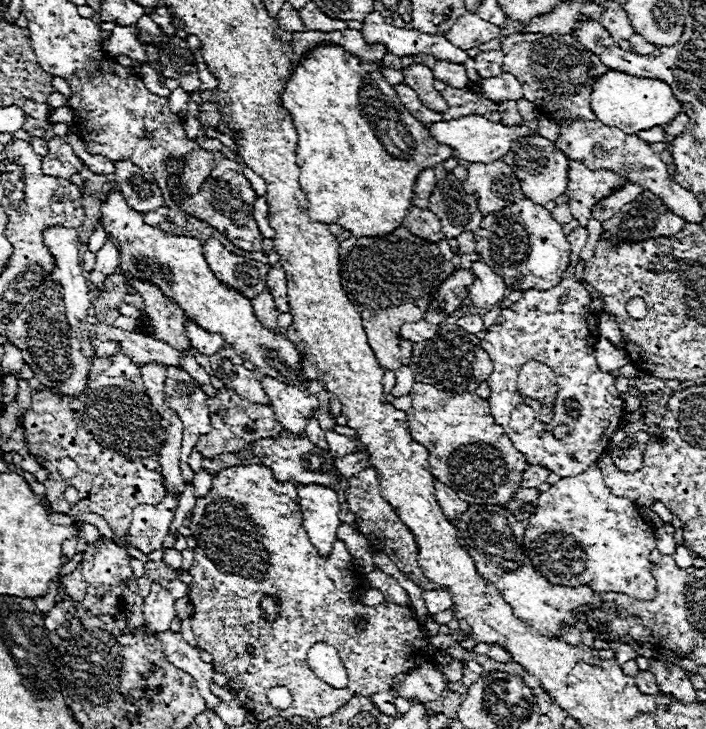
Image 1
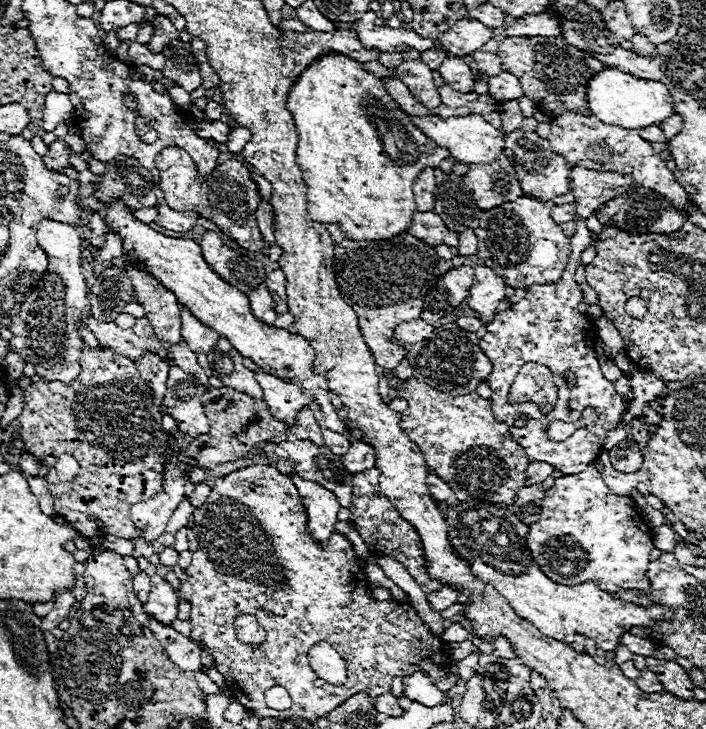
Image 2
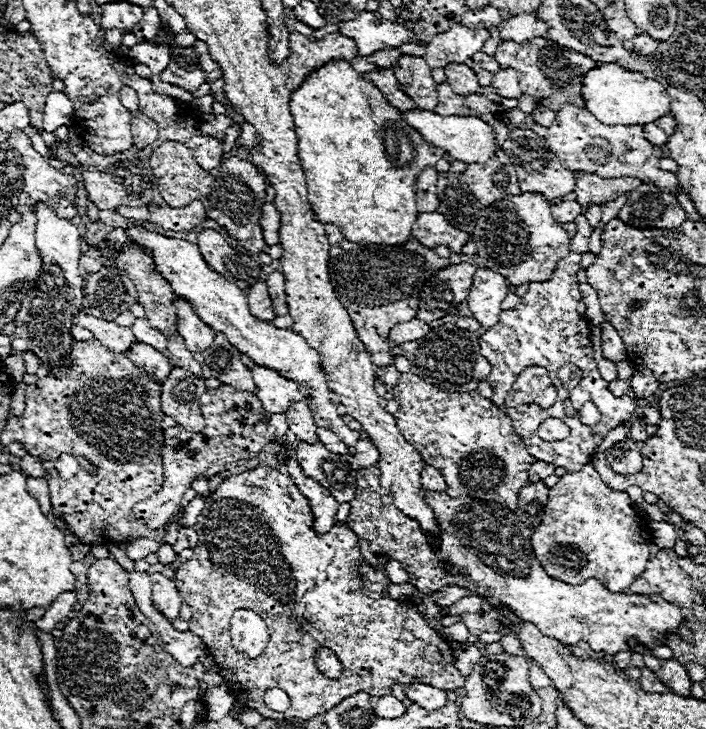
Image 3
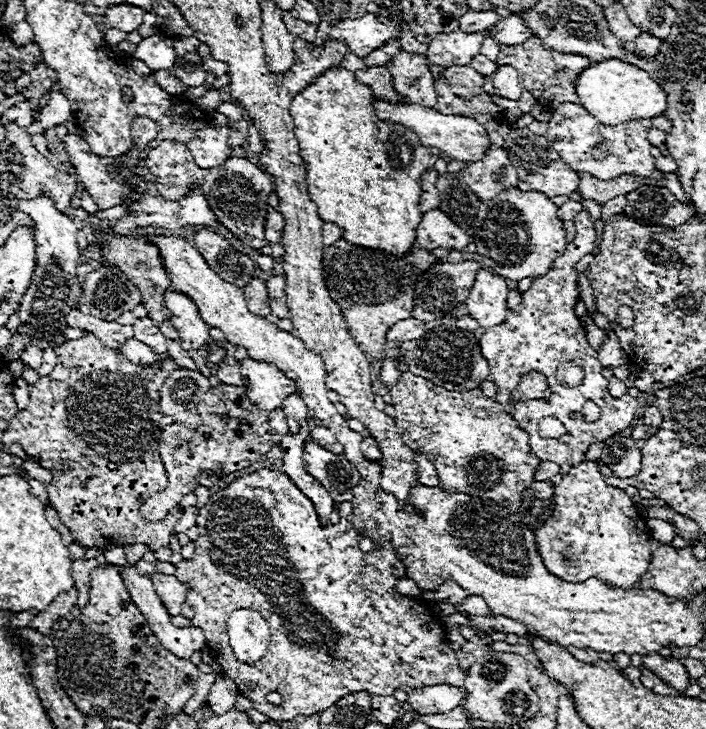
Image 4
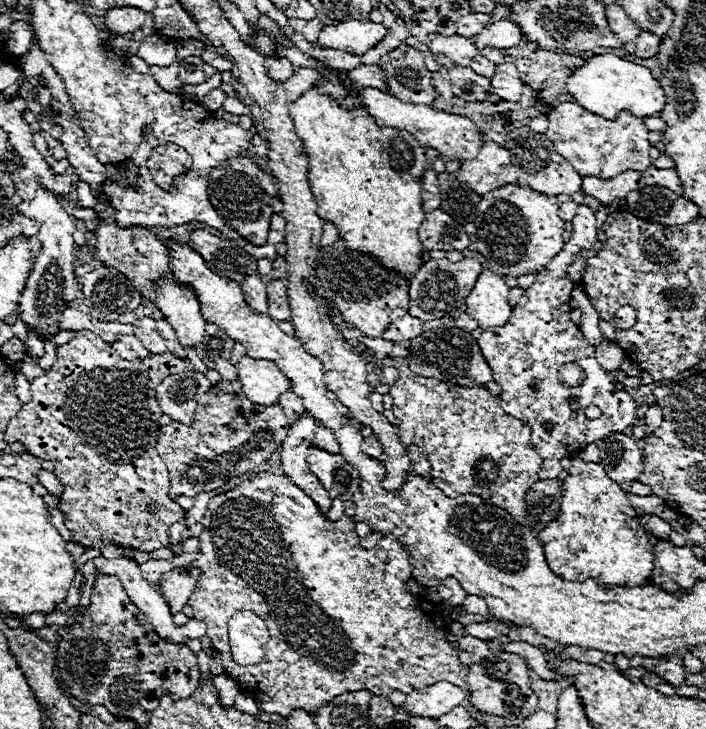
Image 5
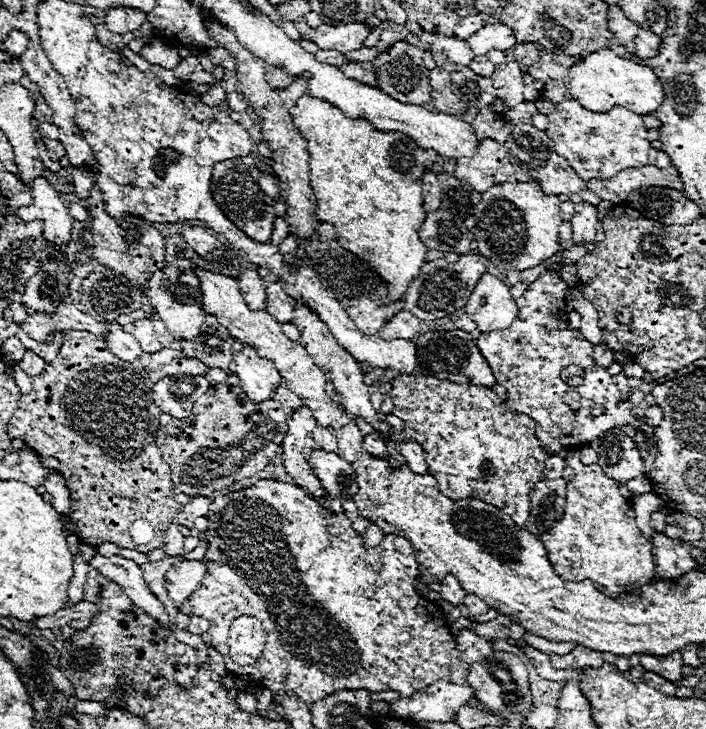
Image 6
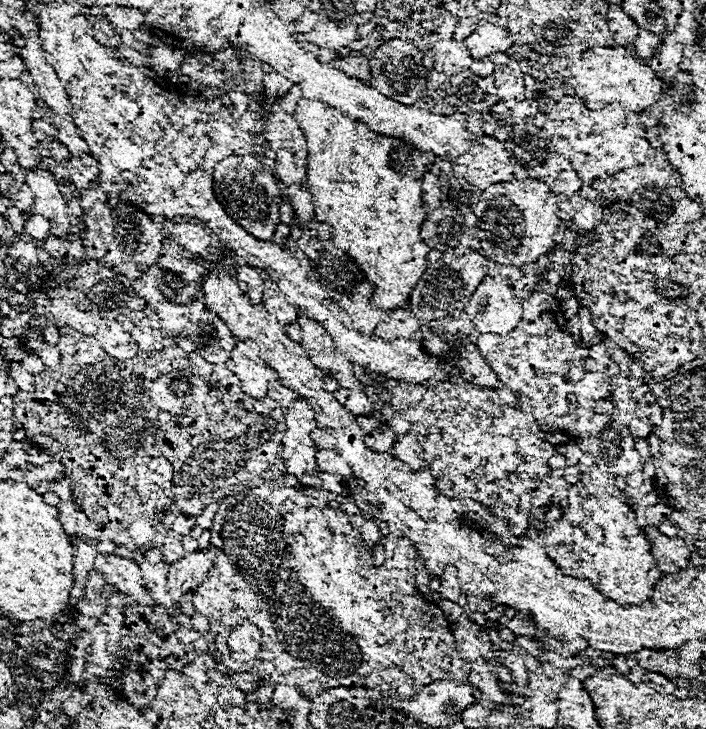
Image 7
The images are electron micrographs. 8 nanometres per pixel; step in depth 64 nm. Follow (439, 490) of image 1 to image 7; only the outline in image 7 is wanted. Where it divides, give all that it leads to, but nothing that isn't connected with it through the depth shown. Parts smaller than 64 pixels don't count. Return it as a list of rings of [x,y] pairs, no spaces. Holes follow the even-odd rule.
[[[412,432],[398,436],[390,454],[394,454],[396,458],[400,458],[404,464],[408,464],[412,470],[420,470],[426,462],[424,462],[424,450],[420,448],[416,436]]]

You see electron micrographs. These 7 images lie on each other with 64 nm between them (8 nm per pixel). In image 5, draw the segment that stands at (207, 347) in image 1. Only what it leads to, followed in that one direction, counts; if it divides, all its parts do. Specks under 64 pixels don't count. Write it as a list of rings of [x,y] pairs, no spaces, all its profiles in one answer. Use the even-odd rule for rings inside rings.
[[[168,278],[166,282],[158,282],[156,308],[176,330],[182,346],[196,346],[202,342],[206,320],[190,288],[178,286],[172,278]]]

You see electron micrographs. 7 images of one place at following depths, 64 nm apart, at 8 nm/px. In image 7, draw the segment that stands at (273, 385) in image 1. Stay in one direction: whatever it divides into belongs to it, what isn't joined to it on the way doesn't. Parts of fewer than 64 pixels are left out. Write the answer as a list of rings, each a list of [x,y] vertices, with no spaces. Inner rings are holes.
[[[242,340],[232,350],[232,372],[240,378],[240,386],[252,398],[264,398],[268,394],[268,384],[278,380],[274,368],[258,356],[258,344],[254,340]]]

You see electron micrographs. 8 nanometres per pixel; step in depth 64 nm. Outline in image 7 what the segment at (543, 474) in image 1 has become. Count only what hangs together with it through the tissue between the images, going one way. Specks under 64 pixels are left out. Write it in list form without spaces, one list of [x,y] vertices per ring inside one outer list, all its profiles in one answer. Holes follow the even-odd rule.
[[[556,454],[548,460],[548,466],[550,466],[550,476],[562,476],[562,472],[566,468],[566,460],[562,454]]]

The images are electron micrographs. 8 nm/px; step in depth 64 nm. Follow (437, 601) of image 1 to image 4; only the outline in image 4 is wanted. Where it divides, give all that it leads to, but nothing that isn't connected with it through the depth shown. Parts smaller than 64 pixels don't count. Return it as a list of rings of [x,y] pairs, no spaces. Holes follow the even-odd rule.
[[[454,580],[444,582],[434,594],[436,594],[436,600],[446,600],[450,604],[460,604],[468,596],[468,592],[464,588],[460,588]]]

